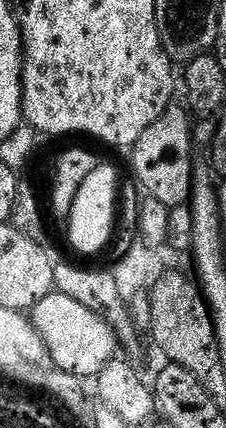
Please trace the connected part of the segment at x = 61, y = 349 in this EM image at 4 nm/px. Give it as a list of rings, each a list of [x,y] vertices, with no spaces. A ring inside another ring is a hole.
[[[53,290],[41,298],[33,309],[33,323],[45,342],[50,363],[56,369],[80,378],[95,378],[110,360],[116,359],[117,341],[111,325],[98,312],[81,306],[81,302],[65,294]]]

